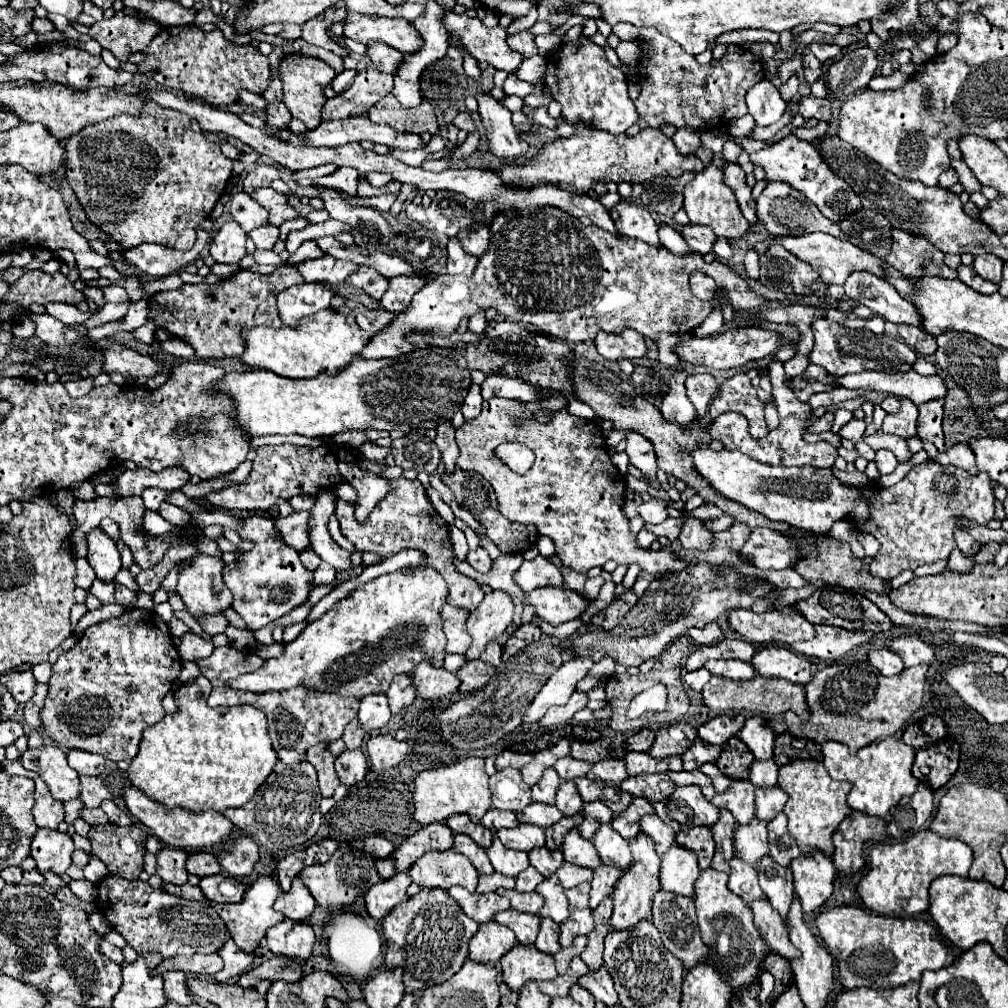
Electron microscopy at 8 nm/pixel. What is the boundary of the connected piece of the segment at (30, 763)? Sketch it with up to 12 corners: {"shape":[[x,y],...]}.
{"shape":[[55,745],[21,755],[47,783],[53,799],[81,795],[79,773]]}

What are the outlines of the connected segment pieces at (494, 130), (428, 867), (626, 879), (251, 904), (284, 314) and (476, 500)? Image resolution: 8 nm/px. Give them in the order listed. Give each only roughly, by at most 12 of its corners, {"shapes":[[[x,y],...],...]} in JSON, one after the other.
{"shapes":[[[477,93],[489,151],[515,165],[529,149],[511,111]],[[455,849],[431,851],[409,869],[409,897],[423,887],[473,893],[479,873]],[[647,835],[631,841],[633,865],[613,891],[611,929],[651,917],[659,863]],[[261,877],[219,917],[245,953],[283,921],[273,909],[281,887]],[[299,283],[277,295],[285,325],[329,307],[323,283]],[[441,475],[457,503],[487,529],[501,553],[535,547],[535,527],[497,509],[481,475]]]}

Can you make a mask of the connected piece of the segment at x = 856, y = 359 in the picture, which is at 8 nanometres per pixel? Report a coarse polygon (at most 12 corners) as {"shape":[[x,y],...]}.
{"shape":[[811,325],[809,363],[829,375],[905,373],[917,353],[901,339]]}

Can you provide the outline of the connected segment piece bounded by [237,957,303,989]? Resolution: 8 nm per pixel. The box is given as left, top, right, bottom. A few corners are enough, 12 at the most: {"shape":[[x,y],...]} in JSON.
{"shape":[[273,957],[243,973],[239,987],[259,981],[295,983],[303,977],[295,959]]}

